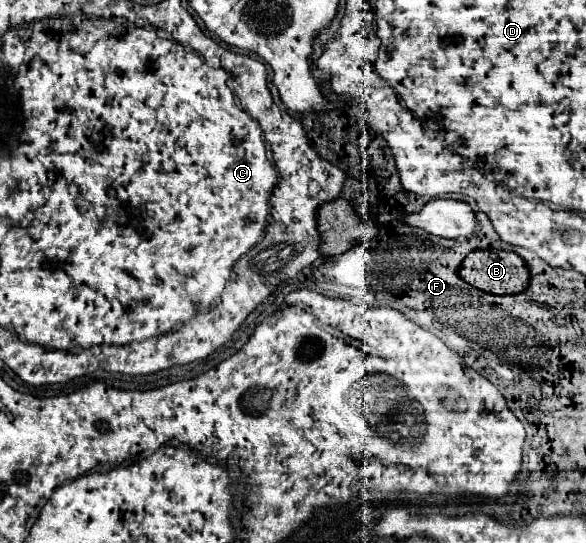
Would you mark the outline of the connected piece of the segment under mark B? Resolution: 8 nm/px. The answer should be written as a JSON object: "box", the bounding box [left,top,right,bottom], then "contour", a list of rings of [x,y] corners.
{"box":[459,249,529,295],"contour":[[[487,249],[469,253],[459,267],[459,277],[485,293],[509,295],[527,289],[529,269],[517,253]]]}

